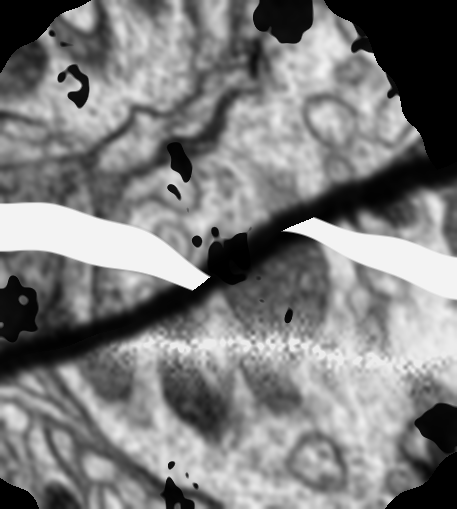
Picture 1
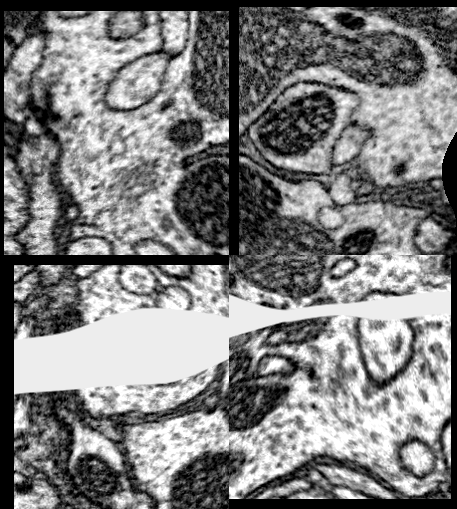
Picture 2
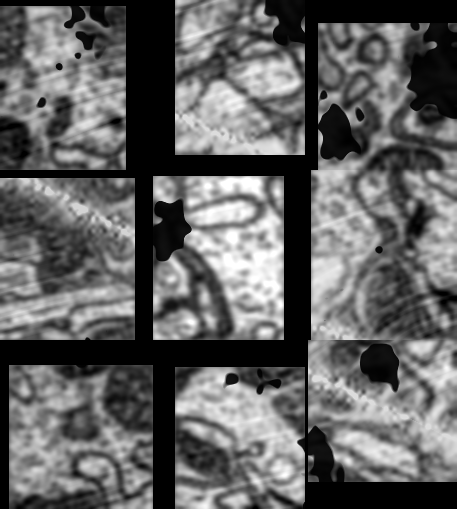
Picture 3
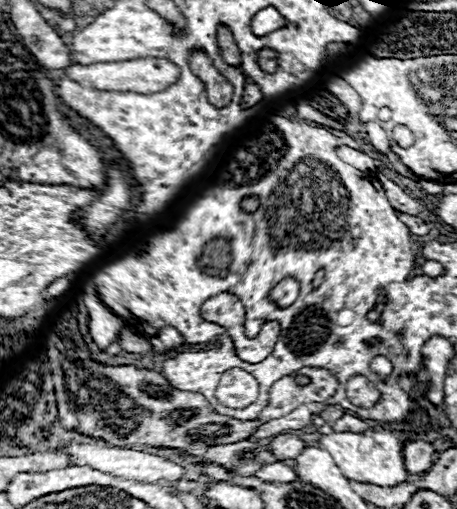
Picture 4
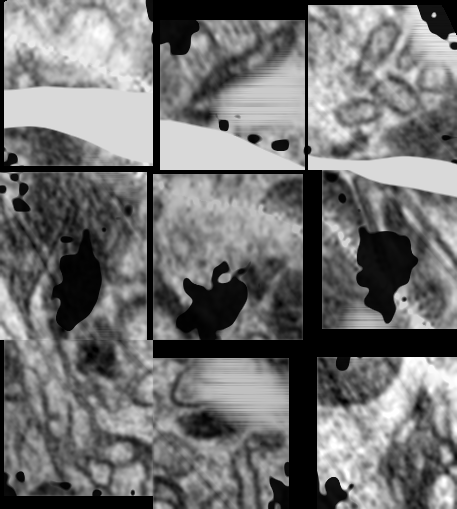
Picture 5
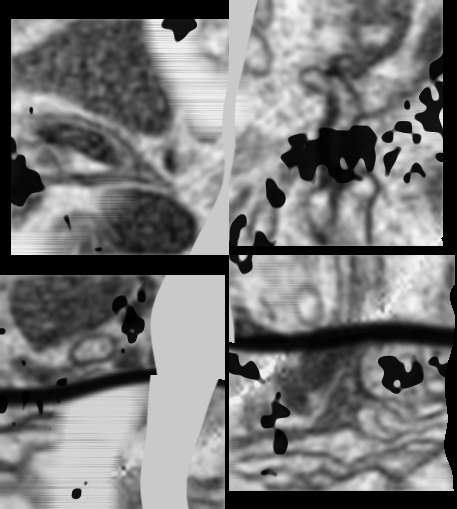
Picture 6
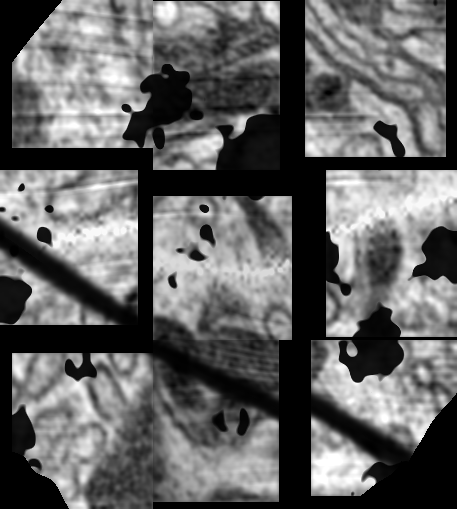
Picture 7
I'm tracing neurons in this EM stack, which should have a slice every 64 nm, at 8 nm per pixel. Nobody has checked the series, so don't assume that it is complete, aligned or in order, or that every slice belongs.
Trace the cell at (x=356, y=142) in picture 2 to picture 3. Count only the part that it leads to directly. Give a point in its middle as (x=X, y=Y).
(x=200, y=451)

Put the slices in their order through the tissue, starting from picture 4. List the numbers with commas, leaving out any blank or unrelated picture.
4, 3, 5, 7, 6, 1, 2

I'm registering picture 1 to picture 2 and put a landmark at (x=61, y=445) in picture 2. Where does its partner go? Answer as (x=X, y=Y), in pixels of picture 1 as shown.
(x=60, y=297)

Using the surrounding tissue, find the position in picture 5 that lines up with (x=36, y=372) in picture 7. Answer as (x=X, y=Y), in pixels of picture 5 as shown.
(x=387, y=28)

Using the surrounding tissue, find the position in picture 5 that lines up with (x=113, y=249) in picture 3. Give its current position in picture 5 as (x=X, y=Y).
(x=48, y=284)

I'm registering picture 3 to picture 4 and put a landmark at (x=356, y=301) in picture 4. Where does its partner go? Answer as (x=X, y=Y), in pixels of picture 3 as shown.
(x=47, y=113)

